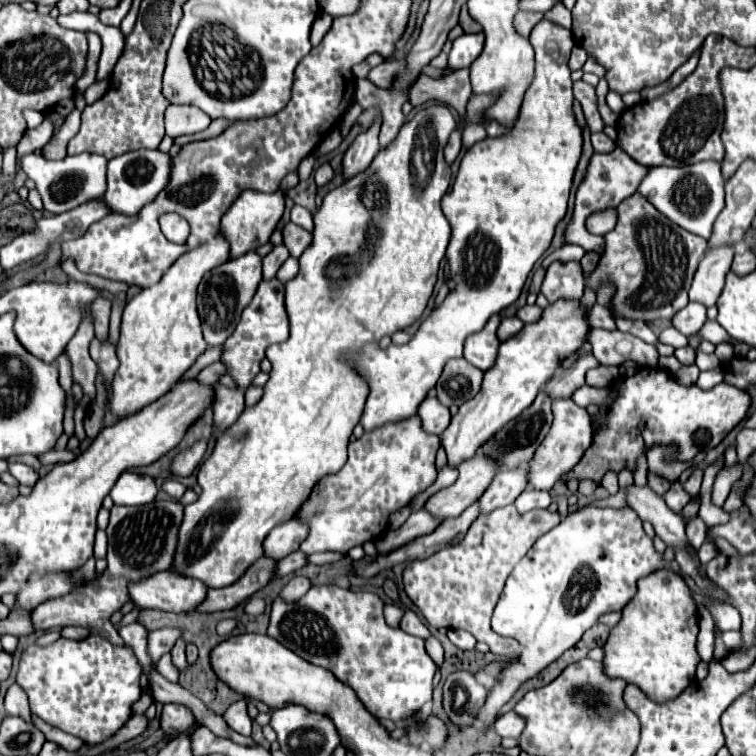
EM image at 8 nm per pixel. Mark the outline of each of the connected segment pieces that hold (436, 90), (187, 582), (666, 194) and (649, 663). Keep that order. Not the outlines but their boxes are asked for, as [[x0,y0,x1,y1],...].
[[409,69,471,117],[129,571,207,611],[639,161,725,239],[603,569,701,703]]

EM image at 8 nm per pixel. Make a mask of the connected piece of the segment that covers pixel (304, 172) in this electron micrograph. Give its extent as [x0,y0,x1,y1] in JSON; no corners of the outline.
[298,155,315,180]

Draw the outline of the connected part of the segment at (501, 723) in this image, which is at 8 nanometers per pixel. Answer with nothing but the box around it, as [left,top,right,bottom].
[495,711,525,739]

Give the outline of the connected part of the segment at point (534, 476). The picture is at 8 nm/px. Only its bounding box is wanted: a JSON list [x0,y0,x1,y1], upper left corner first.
[529,399,593,491]

